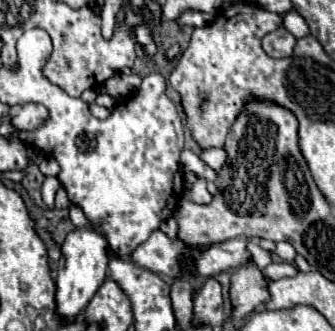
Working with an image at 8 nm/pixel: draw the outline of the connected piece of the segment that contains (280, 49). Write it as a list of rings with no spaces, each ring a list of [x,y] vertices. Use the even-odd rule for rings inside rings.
[[[278,28],[274,32],[267,34],[263,38],[263,51],[269,57],[291,57],[295,49],[296,38],[285,28]]]

